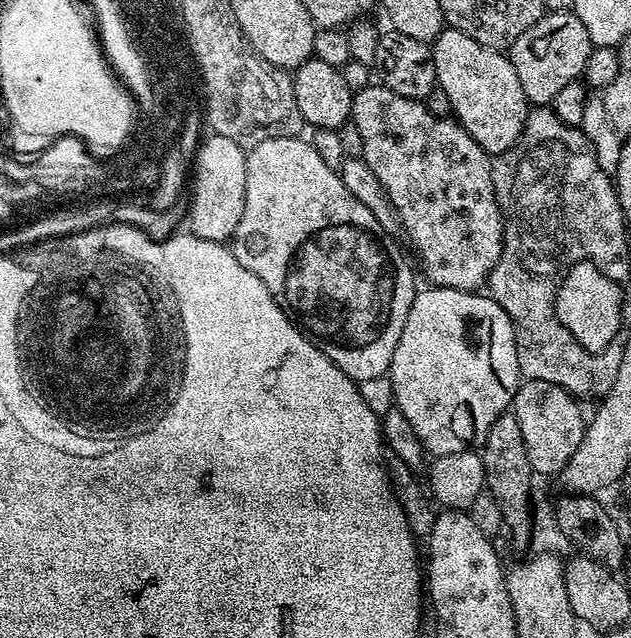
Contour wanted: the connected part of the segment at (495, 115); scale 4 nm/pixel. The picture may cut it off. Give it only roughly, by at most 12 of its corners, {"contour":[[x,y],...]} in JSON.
{"contour":[[445,27],[438,88],[488,155],[508,153],[529,102],[506,52]]}

